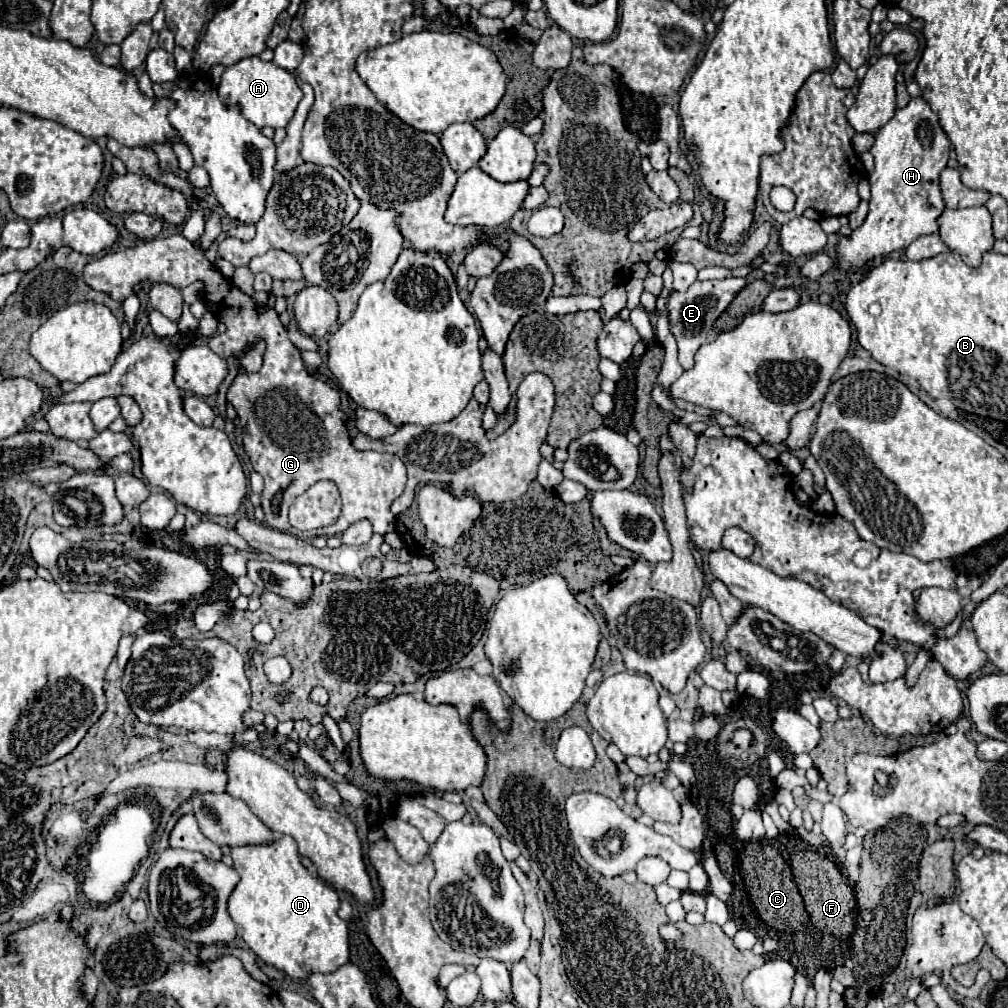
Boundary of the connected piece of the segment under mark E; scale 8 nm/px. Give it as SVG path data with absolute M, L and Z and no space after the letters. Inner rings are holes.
M732 277L720 281L694 281L684 293L670 291L670 295L666 297L666 313L670 319L670 331L678 343L678 361L684 369L694 367L694 353L708 341L708 333L712 331L714 321L726 311L726 307L742 287L746 287L746 279Z

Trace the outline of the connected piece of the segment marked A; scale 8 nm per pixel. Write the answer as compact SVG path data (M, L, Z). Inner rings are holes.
M248 57L248 59L242 59L242 61L226 67L220 87L218 87L218 95L220 95L220 101L224 101L224 105L240 103L242 115L256 127L280 129L290 123L290 119L296 111L296 105L300 103L302 91L290 71L280 69L272 61L264 63L264 61L260 61L260 57Z

